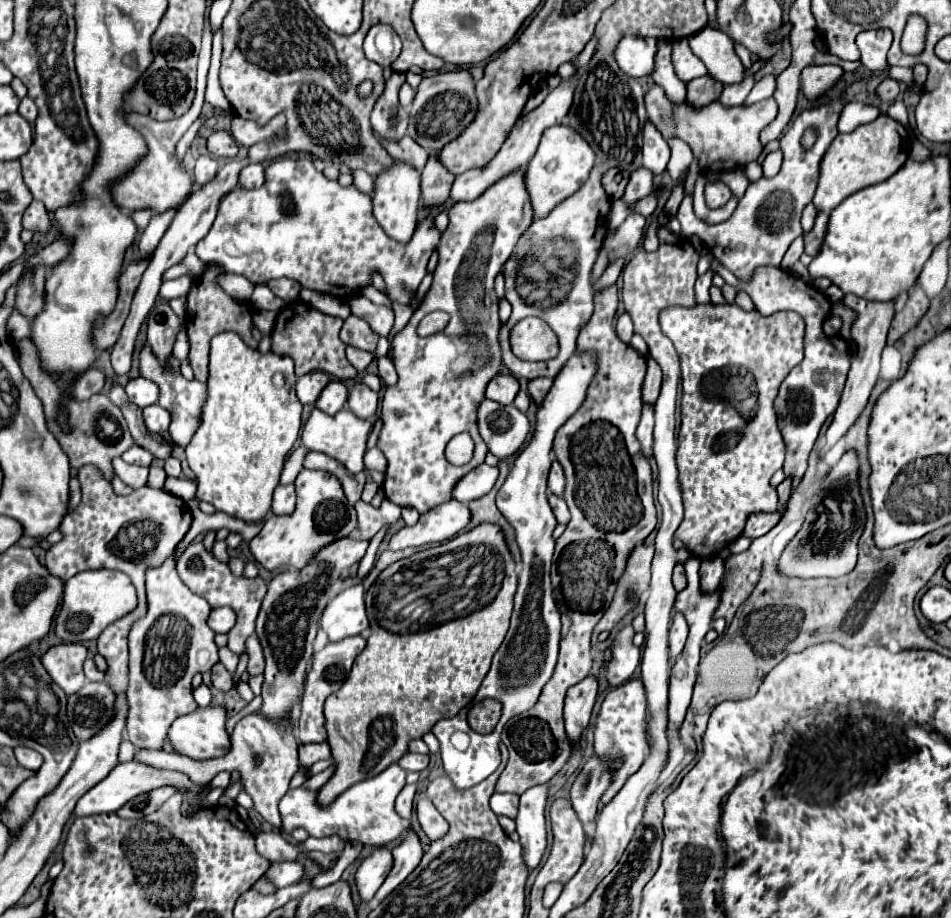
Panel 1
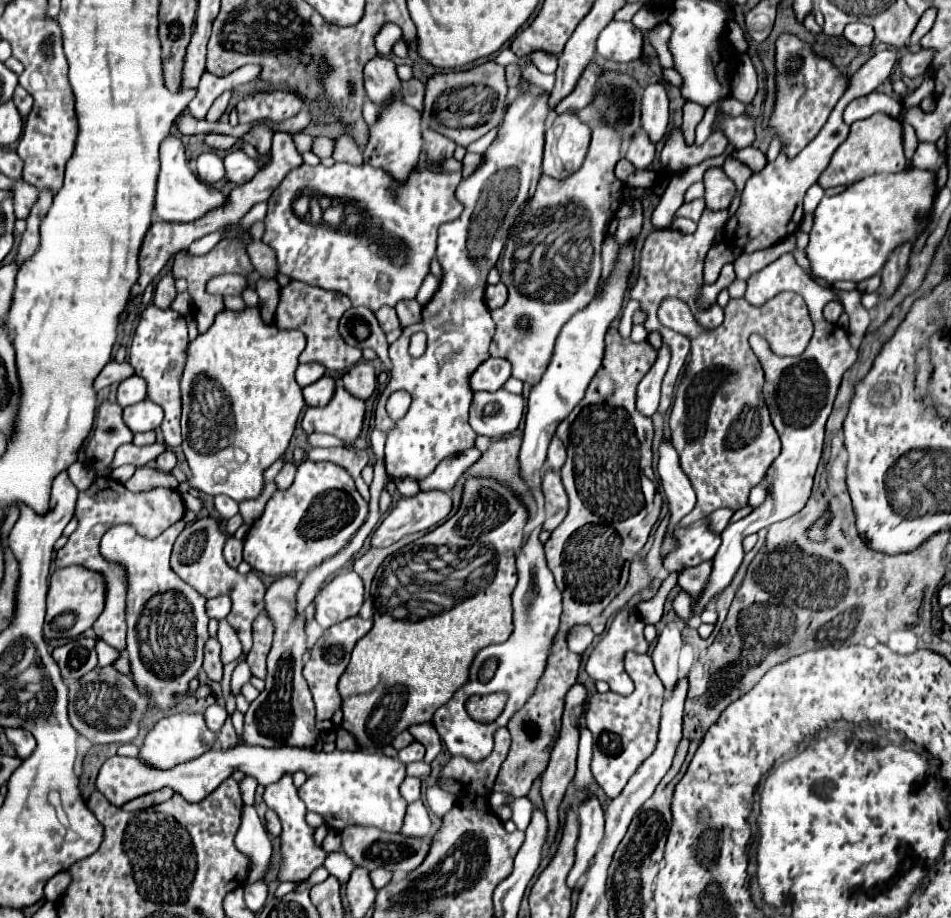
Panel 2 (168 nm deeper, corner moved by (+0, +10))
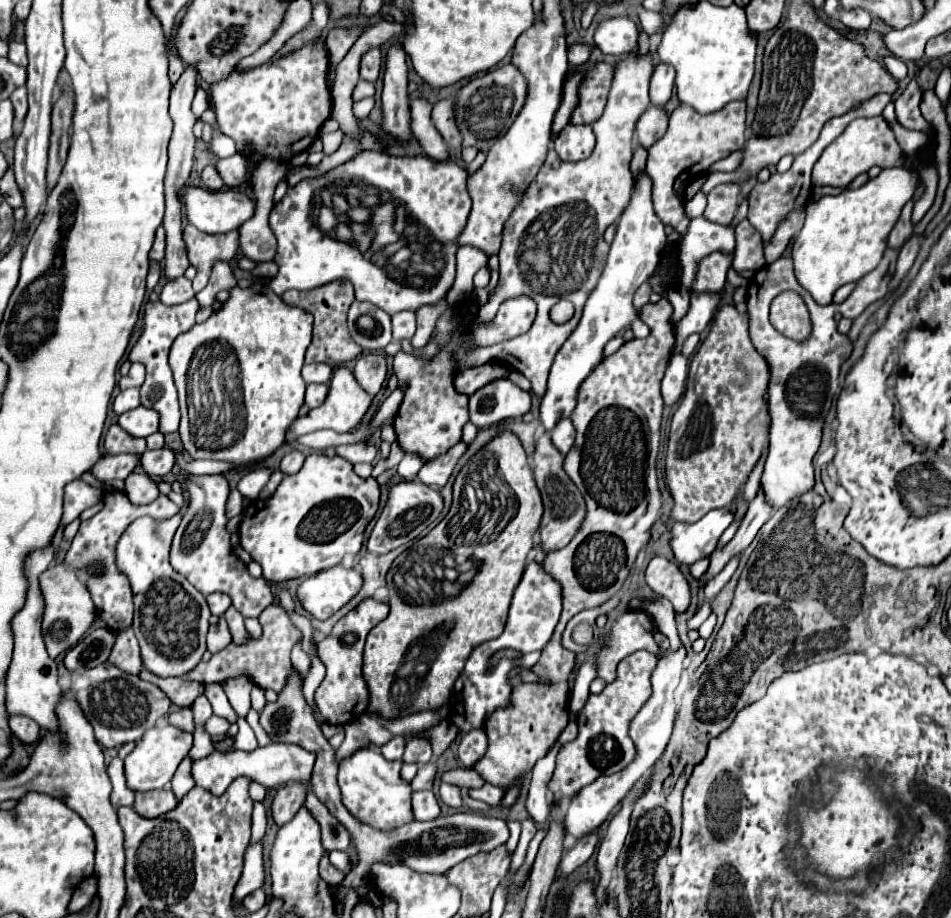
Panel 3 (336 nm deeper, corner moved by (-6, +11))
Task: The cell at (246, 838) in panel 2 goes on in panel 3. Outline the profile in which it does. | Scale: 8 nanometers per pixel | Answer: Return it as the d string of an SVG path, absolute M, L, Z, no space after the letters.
M260 842L260 844L252 844L246 848L244 872L236 884L234 898L242 900L250 892L262 888L262 884L264 884L264 864L262 864L262 842Z

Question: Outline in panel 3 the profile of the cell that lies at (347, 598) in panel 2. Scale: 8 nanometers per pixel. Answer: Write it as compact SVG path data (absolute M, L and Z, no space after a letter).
M334 566L300 582L298 602L318 620L330 618L344 604L348 604L362 588L362 576L354 568Z

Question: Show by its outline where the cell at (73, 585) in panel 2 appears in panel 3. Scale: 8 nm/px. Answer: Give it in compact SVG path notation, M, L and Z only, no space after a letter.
M52 564L48 570L40 574L38 582L44 598L44 612L42 612L44 644L50 658L58 658L62 652L74 648L78 640L86 634L96 616L96 606L90 598L88 588L78 580L76 572L72 568L66 568L64 564Z

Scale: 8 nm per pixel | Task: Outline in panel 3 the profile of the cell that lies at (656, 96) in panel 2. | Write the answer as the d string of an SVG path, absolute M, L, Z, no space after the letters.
M658 62L650 78L650 102L654 106L664 106L672 96L672 88L674 88L674 68L666 62Z

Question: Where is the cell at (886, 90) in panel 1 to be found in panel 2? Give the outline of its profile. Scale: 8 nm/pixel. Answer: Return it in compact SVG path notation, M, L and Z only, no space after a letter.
M922 49L920 53L916 55L910 55L910 53L904 53L898 67L902 71L904 77L920 77L926 73L930 61L932 61L932 51L930 49Z

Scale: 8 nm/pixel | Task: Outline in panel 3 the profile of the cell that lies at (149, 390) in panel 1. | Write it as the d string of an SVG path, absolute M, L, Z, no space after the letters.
M128 388L128 390L122 390L116 398L114 398L114 412L120 416L132 408L138 408L140 406L140 390L138 388Z

